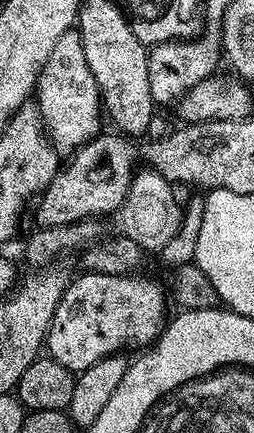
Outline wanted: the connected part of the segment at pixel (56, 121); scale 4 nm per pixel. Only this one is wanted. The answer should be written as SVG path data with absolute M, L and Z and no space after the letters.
M67 30L55 41L55 49L51 49L49 60L42 65L41 72L37 74L35 106L45 123L45 134L58 153L76 151L102 130L101 94L95 77L91 77L91 69L83 57L83 45L77 30Z

